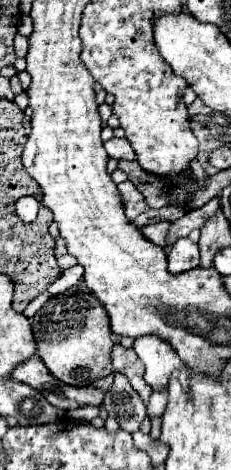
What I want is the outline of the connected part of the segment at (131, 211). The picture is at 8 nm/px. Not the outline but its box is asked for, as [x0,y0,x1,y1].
[117,180,149,220]

